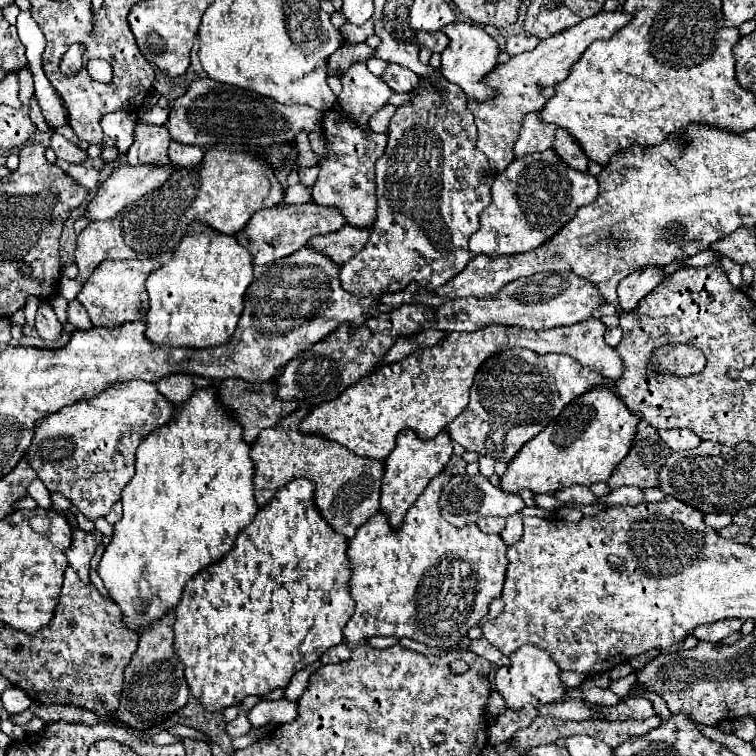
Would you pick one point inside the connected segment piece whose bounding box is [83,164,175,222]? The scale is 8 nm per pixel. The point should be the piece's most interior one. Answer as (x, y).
(126, 184)

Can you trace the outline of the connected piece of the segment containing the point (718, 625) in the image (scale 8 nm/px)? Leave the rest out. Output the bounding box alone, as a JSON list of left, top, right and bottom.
[691,620,743,642]

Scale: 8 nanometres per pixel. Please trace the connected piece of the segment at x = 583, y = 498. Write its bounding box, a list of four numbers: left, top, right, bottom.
[553,486,597,504]

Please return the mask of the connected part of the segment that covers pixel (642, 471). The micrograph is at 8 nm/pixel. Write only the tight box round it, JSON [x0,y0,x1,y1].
[607,422,671,488]

